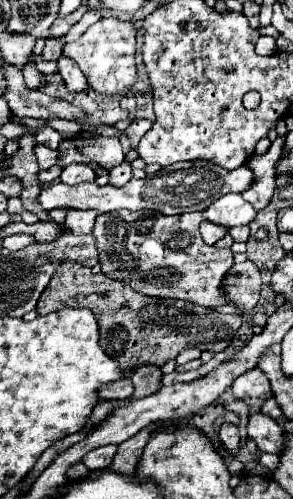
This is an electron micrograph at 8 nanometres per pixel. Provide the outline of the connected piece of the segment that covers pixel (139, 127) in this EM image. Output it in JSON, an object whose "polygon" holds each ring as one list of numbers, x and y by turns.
{"polygon":[[134,119,134,121,132,121,132,125,124,131,124,133,128,135,130,143,132,143,132,149,138,147,138,141,142,139,142,135,144,135,150,127,152,127,152,123,150,123,148,119]]}

